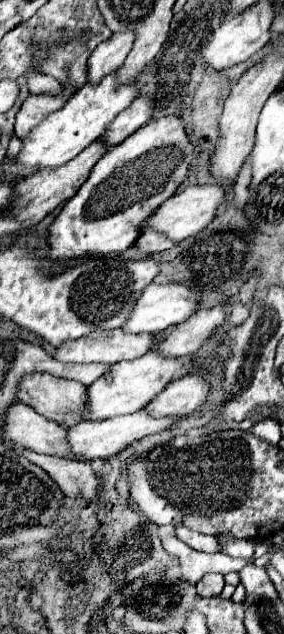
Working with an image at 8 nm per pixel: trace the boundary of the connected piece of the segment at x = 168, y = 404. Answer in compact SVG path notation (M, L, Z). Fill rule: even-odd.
M190 374L182 380L174 380L146 410L152 416L188 416L206 402L208 394L210 382L202 374Z

